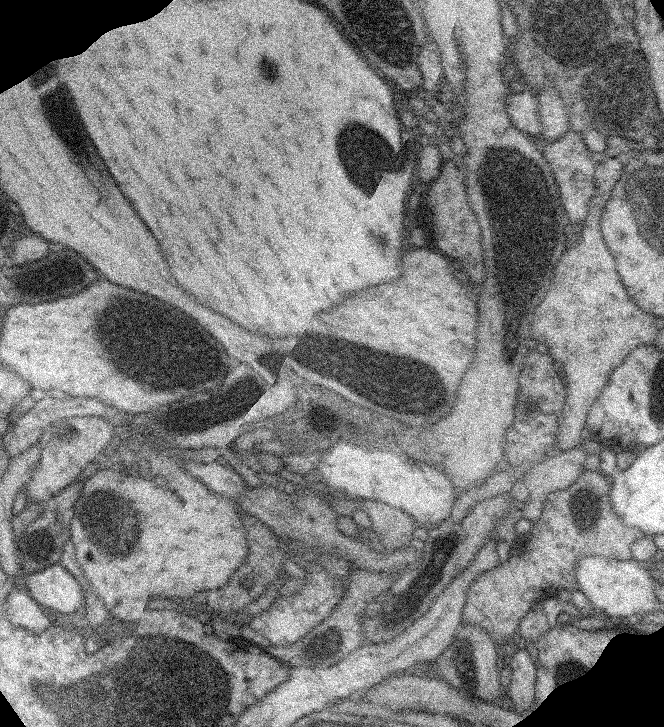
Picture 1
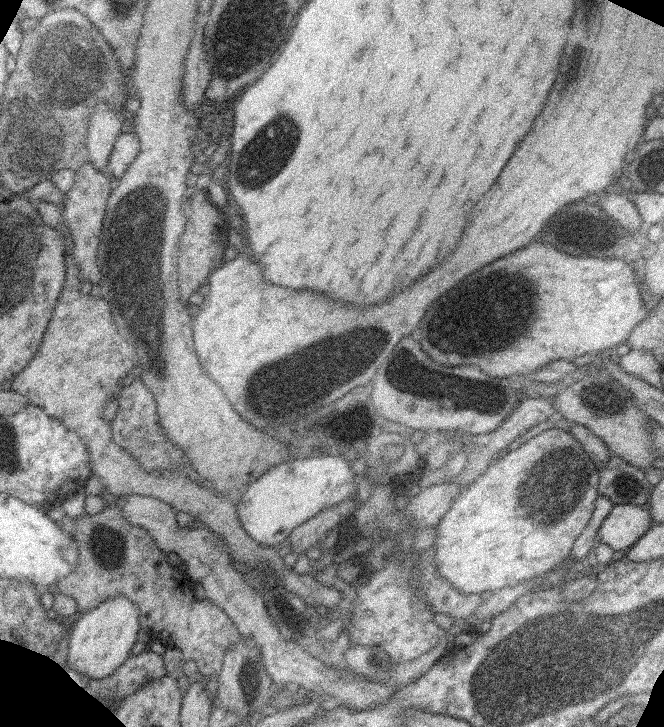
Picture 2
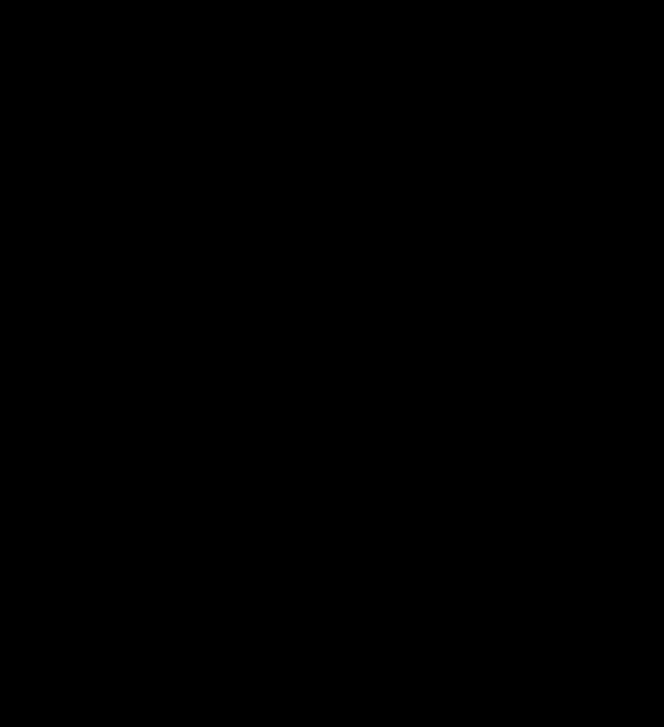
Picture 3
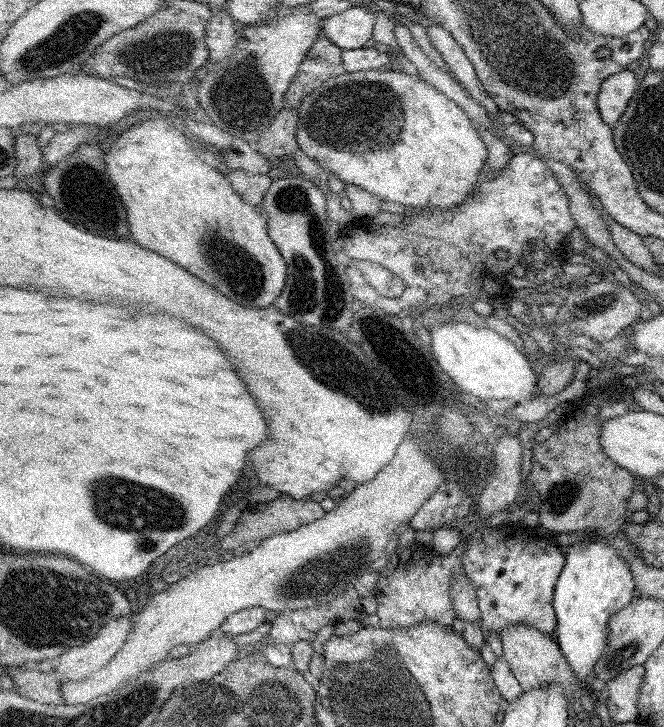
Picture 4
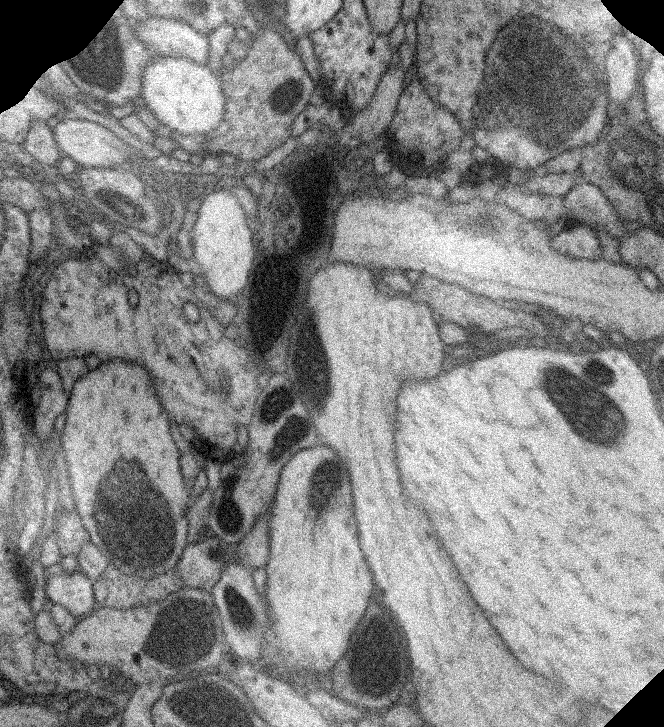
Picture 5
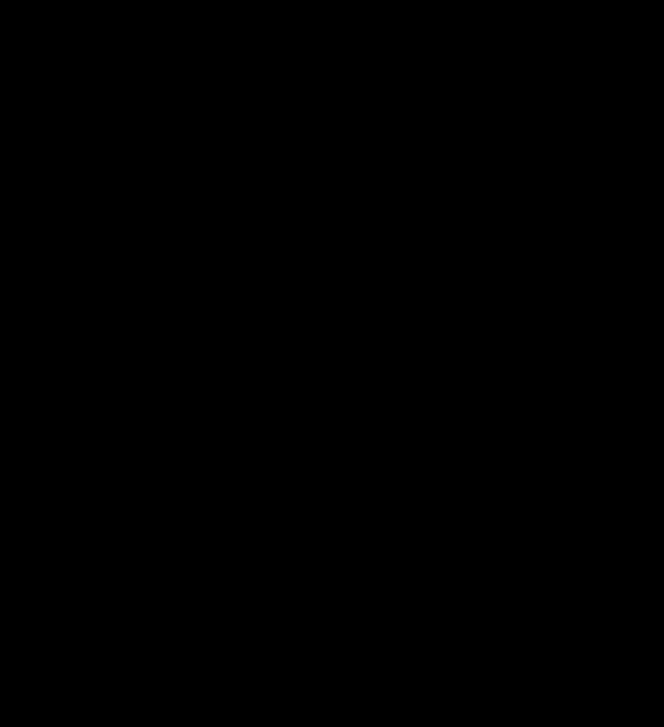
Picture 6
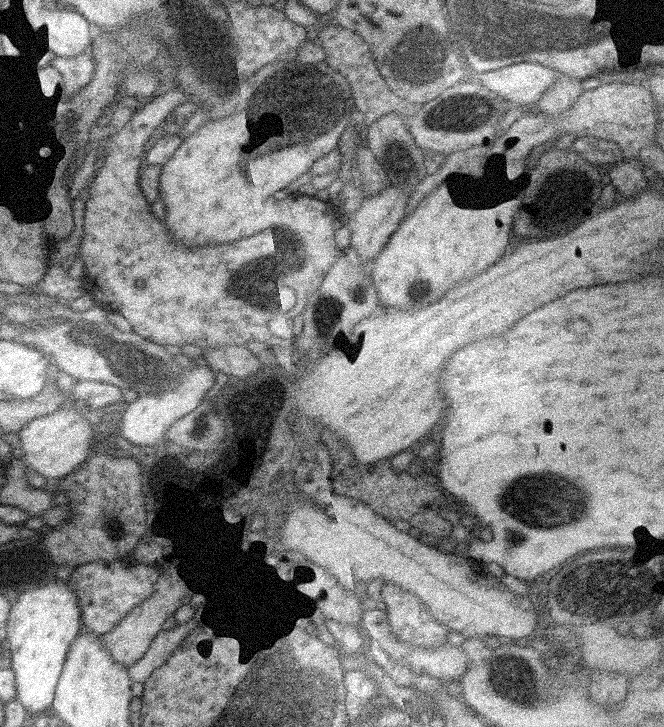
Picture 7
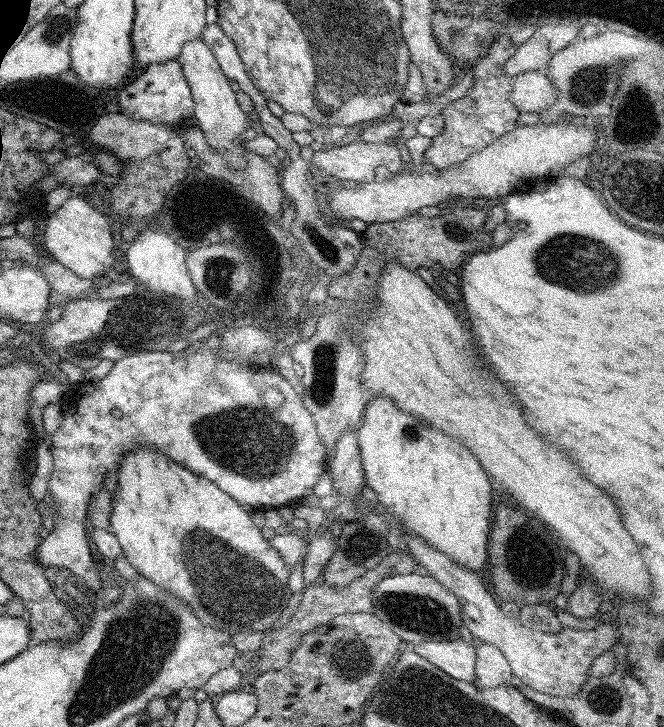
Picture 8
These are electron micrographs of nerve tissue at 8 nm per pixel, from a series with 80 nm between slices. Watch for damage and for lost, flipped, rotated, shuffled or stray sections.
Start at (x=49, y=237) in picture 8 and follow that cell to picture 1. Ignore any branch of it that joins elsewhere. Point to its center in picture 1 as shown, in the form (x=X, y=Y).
(x=622, y=589)

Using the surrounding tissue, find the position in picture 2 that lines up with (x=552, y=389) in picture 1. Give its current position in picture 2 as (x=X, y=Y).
(x=122, y=426)

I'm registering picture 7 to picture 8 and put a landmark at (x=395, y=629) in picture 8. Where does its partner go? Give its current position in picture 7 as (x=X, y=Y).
(x=453, y=89)

